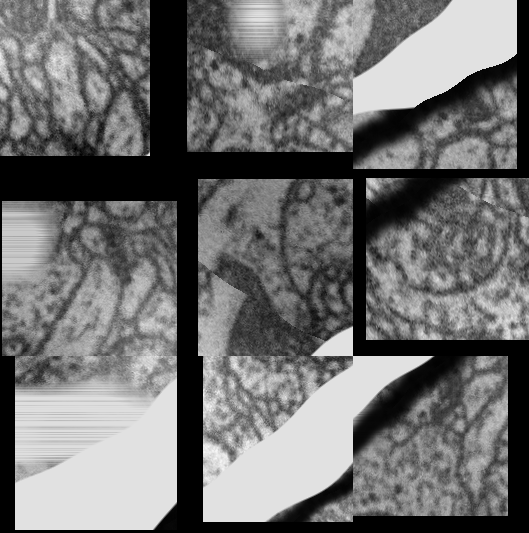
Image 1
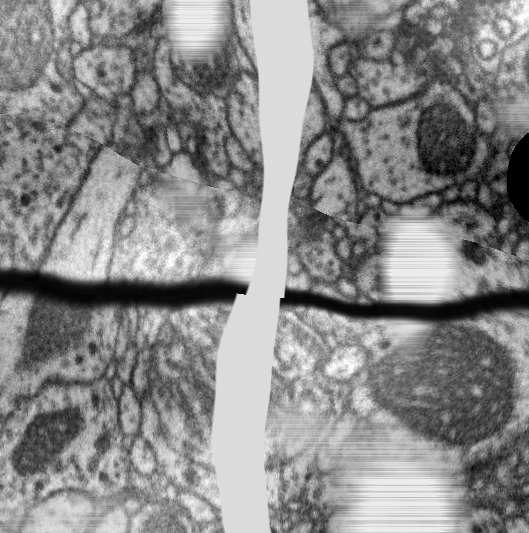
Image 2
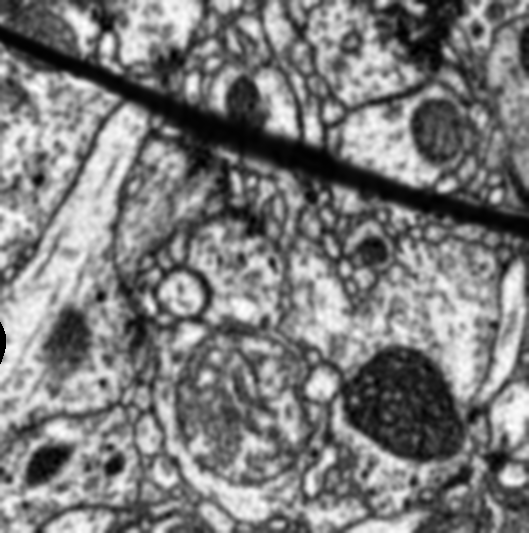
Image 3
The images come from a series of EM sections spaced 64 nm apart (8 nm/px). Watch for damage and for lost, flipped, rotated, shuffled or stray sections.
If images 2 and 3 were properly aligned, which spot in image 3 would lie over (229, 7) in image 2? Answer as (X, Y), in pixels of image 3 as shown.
(255, 4)

